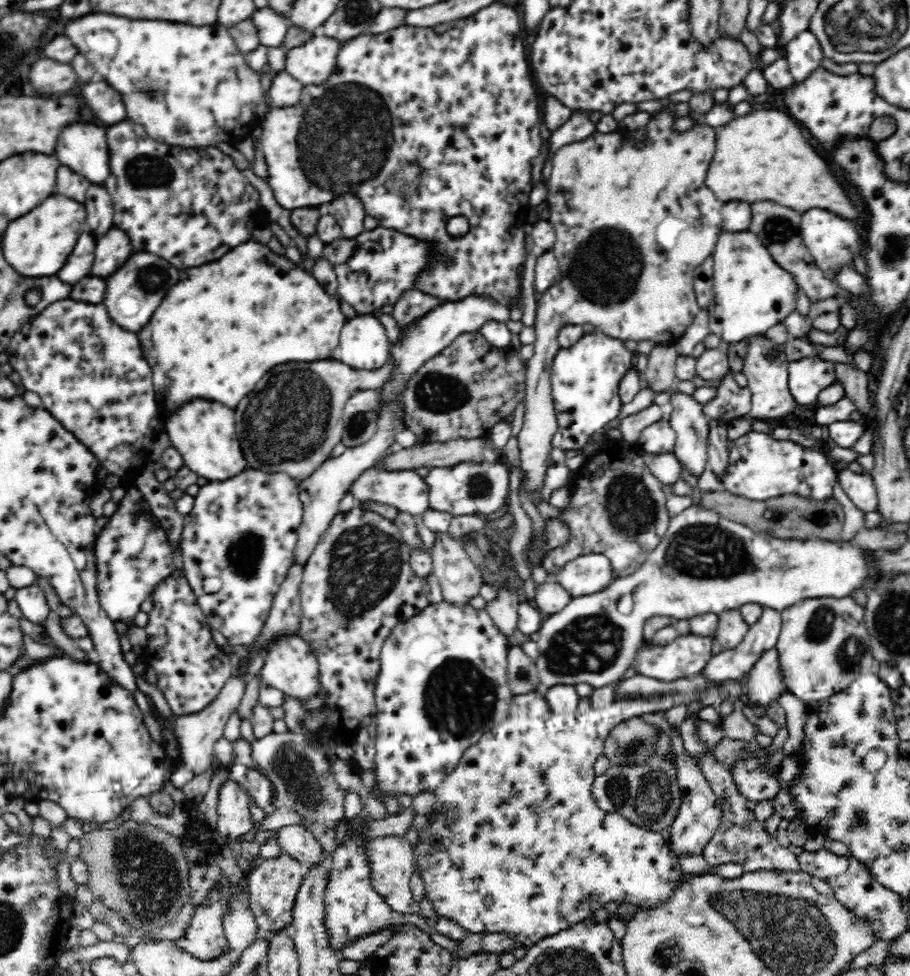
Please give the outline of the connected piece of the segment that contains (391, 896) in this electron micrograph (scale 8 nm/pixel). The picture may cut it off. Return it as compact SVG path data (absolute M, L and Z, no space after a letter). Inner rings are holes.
M405 836L376 837L368 842L366 855L372 867L372 883L380 897L384 897L386 903L404 915L416 915L420 912L420 901L414 898L410 888L410 874L414 868L414 850Z

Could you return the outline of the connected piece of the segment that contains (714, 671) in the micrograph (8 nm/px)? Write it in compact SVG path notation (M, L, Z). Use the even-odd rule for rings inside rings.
M764 607L764 612L762 612L762 616L760 616L756 624L749 625L744 641L737 648L725 650L708 659L708 664L699 673L700 677L704 677L706 681L712 681L712 683L716 684L724 681L732 681L736 684L738 680L748 676L764 652L776 647L781 631L781 624L781 611Z

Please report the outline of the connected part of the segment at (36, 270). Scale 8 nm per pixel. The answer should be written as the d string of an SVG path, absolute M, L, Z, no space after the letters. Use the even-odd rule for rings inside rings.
M54 194L44 200L38 208L10 222L4 234L4 256L10 266L25 277L43 277L56 274L66 264L78 236L86 232L86 210L80 202L70 200L62 194Z

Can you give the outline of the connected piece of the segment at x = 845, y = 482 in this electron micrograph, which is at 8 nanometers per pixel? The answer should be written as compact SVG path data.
M844 462L837 463L835 482L849 496L850 500L864 512L874 512L878 499L873 475L862 472L856 473Z

